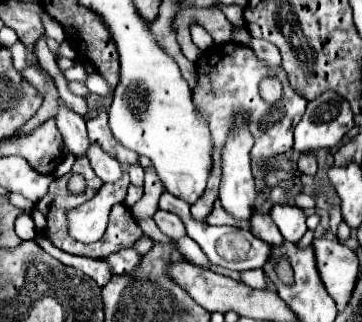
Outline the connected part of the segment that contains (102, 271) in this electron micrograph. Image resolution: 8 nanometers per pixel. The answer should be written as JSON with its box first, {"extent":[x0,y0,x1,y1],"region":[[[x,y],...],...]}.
{"extent":[36,235,112,285],"region":[[[36,235],[36,243],[46,251],[50,253],[54,259],[58,259],[60,263],[68,265],[68,267],[74,267],[74,269],[80,269],[84,271],[88,277],[92,277],[98,285],[100,283],[106,283],[110,281],[112,277],[112,271],[110,267],[104,263],[104,261],[98,261],[98,259],[90,259],[90,257],[76,257],[76,255],[68,255],[64,251],[60,251],[58,247],[54,247],[46,237],[38,237]]]}

